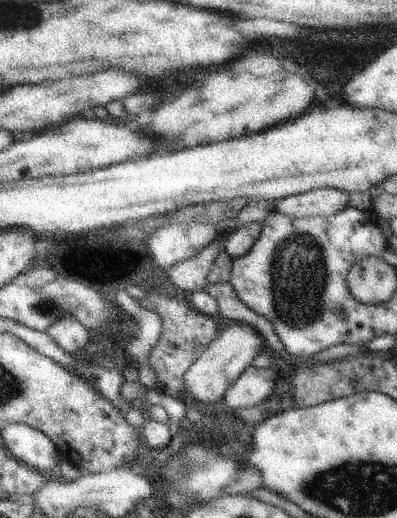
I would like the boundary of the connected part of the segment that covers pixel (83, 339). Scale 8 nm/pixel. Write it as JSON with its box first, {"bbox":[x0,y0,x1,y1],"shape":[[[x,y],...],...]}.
{"bbox":[46,316,91,353],"shape":[[[74,316],[60,318],[46,332],[62,350],[69,353],[78,353],[82,348],[86,348],[86,344],[90,342],[91,338],[88,330]]]}

